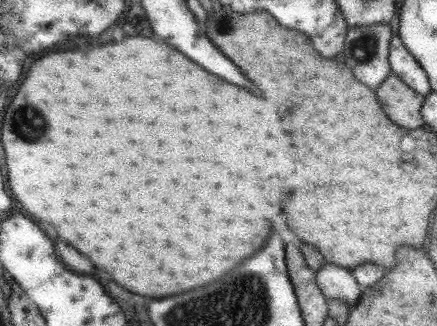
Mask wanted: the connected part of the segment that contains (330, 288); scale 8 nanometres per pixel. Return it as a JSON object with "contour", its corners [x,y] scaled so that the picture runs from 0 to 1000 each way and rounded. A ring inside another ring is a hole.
{"contour":[[[751,804],[721,837],[721,856],[748,917],[767,914],[796,939],[815,936],[833,893],[805,831]]]}

